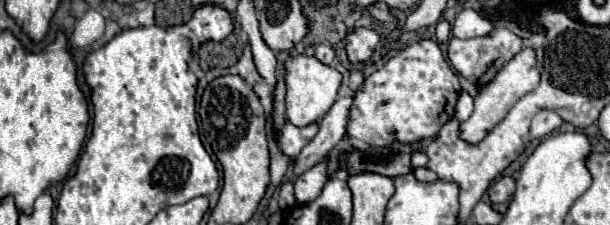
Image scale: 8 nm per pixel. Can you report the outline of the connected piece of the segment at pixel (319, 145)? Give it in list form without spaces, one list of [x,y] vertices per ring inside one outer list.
[[[353,96],[337,98],[331,110],[323,116],[317,136],[301,150],[299,158],[295,160],[295,176],[301,176],[305,170],[317,164],[323,156],[327,156],[335,148],[335,144],[345,136],[351,104],[353,104]]]

